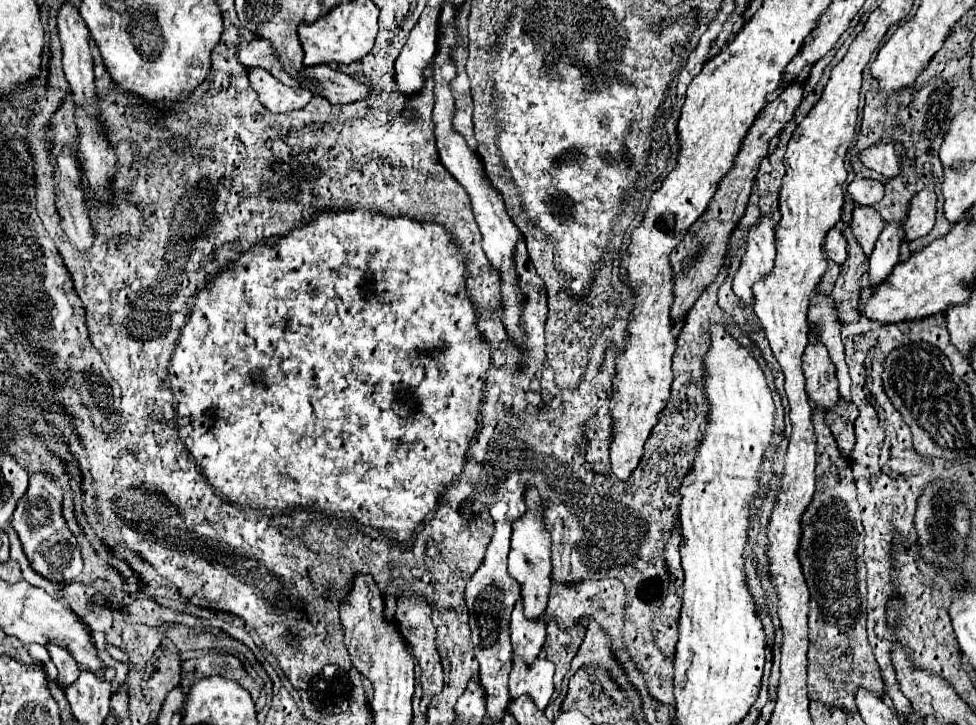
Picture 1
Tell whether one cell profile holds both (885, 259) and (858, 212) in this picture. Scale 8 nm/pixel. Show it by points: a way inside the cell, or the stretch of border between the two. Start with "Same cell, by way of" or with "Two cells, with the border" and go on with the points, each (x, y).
Two cells, with the border (868, 256), (873, 252), (875, 243), (877, 242), (877, 239), (879, 238), (881, 231), (885, 228), (886, 222)

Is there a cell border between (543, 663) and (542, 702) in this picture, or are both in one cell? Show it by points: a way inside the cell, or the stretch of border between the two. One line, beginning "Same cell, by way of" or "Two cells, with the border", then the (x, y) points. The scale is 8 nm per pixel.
Same cell, by way of (544, 694)

